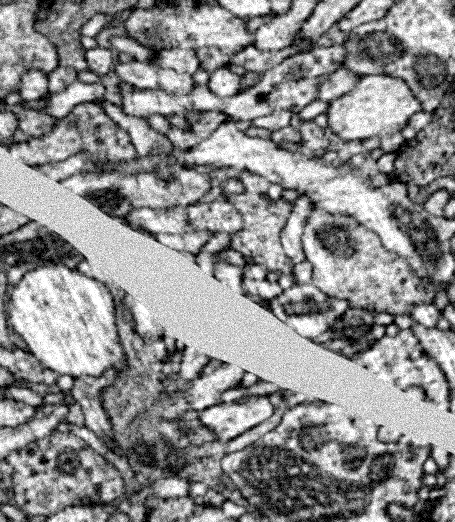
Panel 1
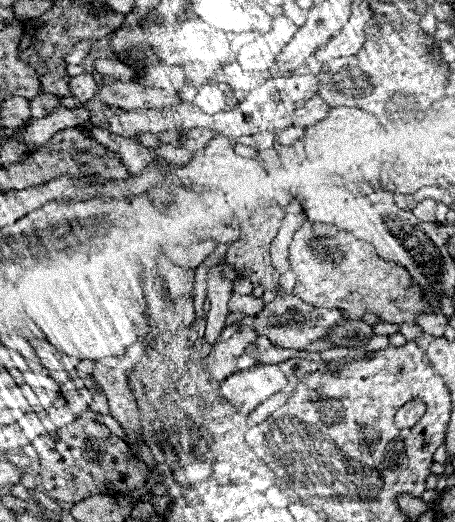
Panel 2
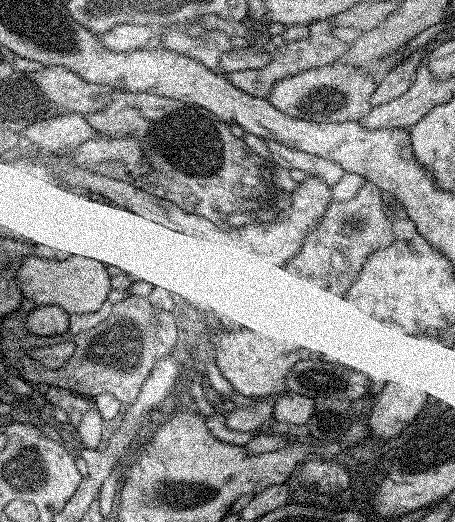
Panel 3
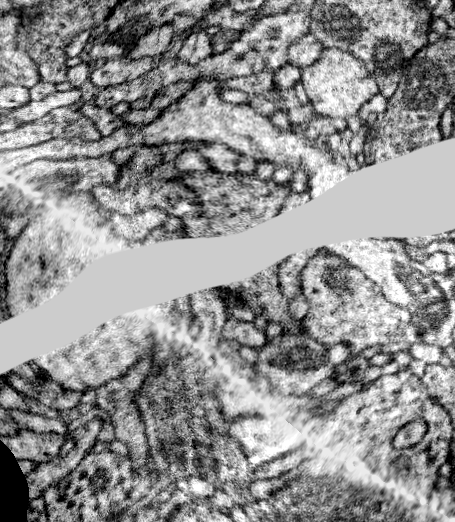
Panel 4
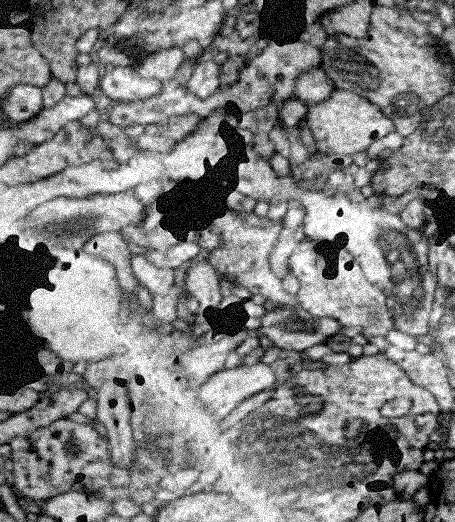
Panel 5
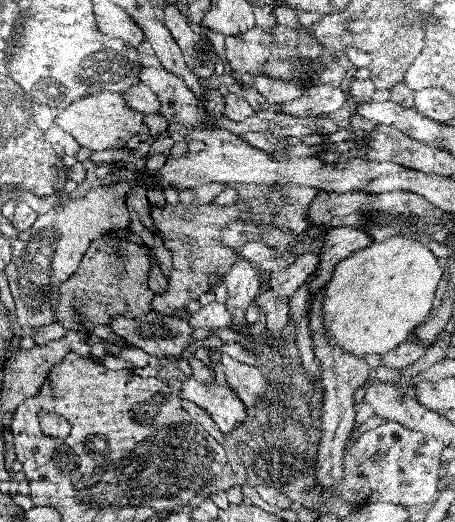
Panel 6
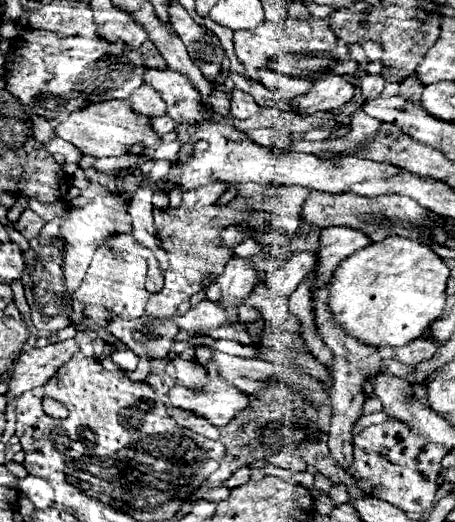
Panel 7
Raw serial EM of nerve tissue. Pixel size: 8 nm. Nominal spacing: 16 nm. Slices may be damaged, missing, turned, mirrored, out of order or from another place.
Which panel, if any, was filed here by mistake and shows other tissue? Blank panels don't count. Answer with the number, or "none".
3

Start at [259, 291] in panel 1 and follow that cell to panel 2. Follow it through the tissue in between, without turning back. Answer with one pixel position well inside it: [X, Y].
[247, 305]

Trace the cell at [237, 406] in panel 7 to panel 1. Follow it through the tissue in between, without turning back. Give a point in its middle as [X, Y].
[229, 419]

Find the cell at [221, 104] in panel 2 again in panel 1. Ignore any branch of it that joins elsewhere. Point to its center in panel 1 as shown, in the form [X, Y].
[225, 84]

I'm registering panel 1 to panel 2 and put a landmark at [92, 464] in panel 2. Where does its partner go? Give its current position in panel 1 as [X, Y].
[66, 476]

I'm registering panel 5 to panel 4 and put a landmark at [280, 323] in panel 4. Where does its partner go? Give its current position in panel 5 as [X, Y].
[277, 298]

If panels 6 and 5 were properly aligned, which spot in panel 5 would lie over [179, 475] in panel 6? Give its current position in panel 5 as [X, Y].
[267, 469]

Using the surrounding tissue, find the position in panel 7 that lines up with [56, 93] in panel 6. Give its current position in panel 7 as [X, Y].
[53, 105]

